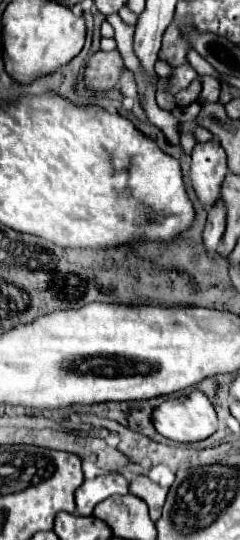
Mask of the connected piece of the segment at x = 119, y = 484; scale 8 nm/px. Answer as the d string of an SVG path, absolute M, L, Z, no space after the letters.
M120 473L98 475L92 481L84 481L76 493L76 509L80 515L92 515L94 507L110 495L126 495L128 493L128 479Z

